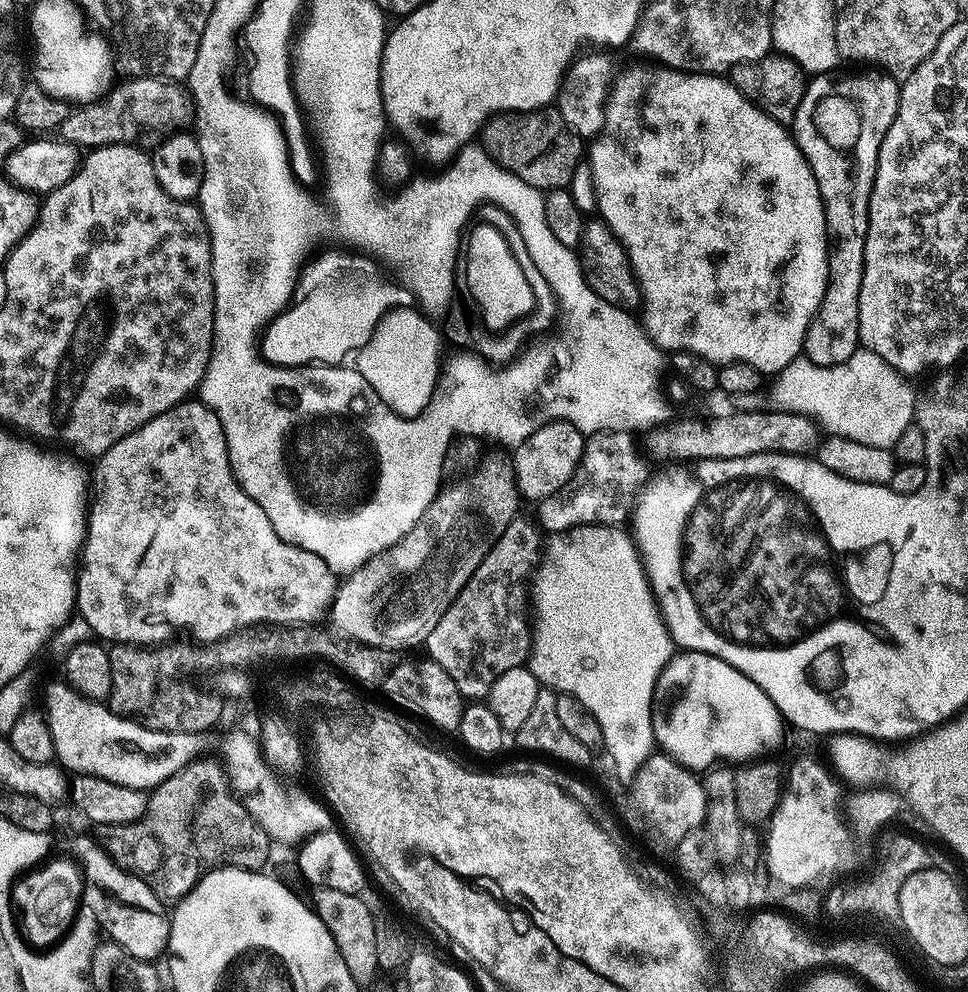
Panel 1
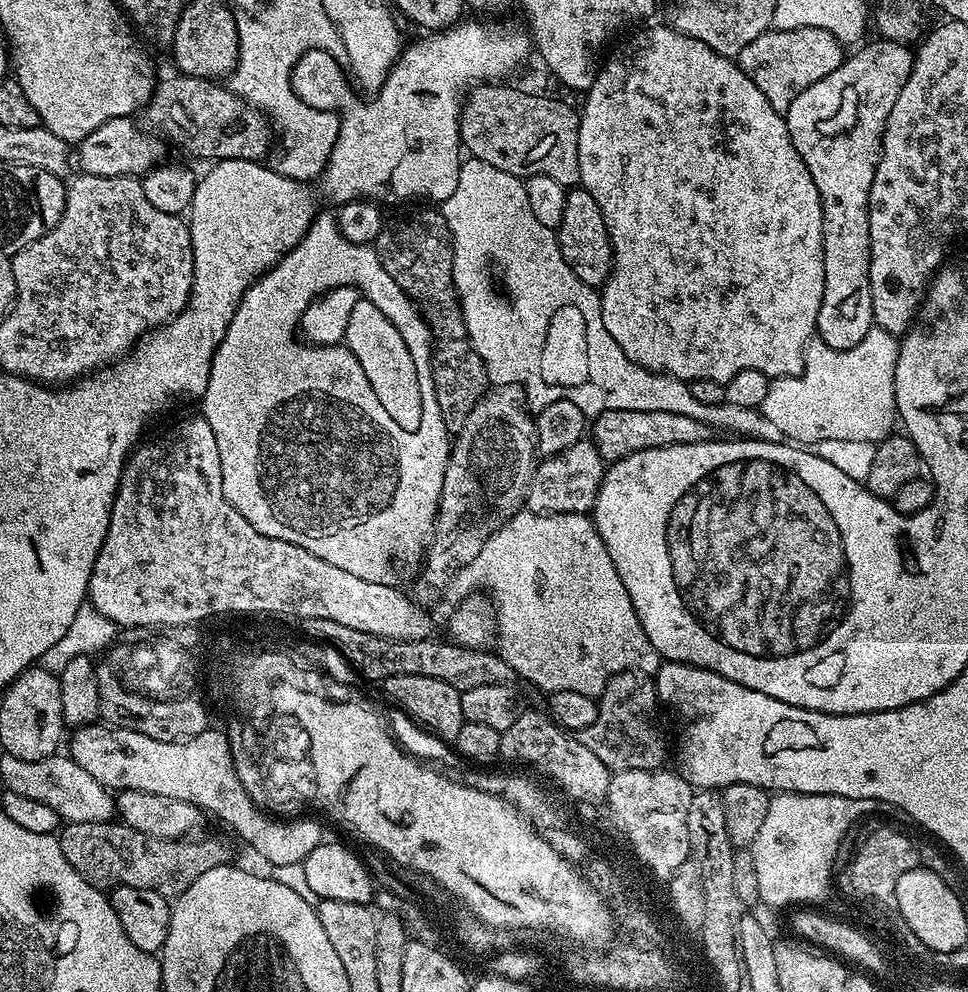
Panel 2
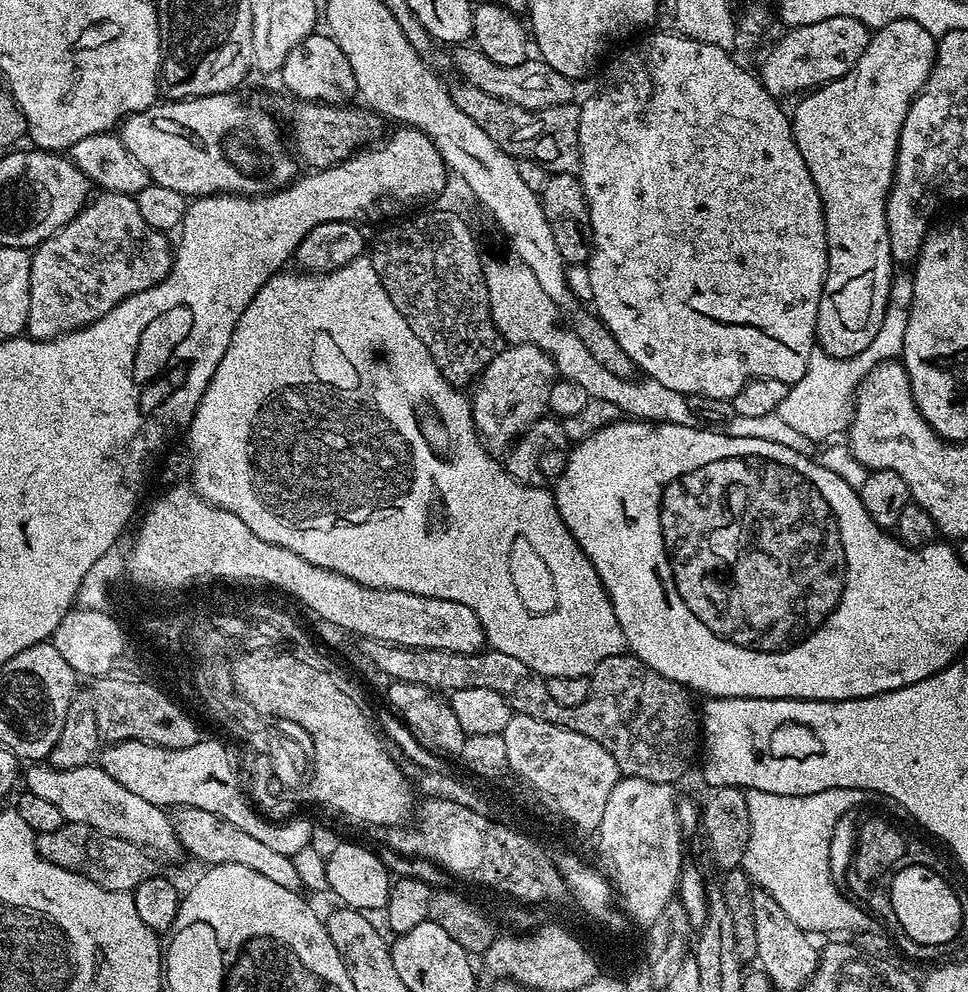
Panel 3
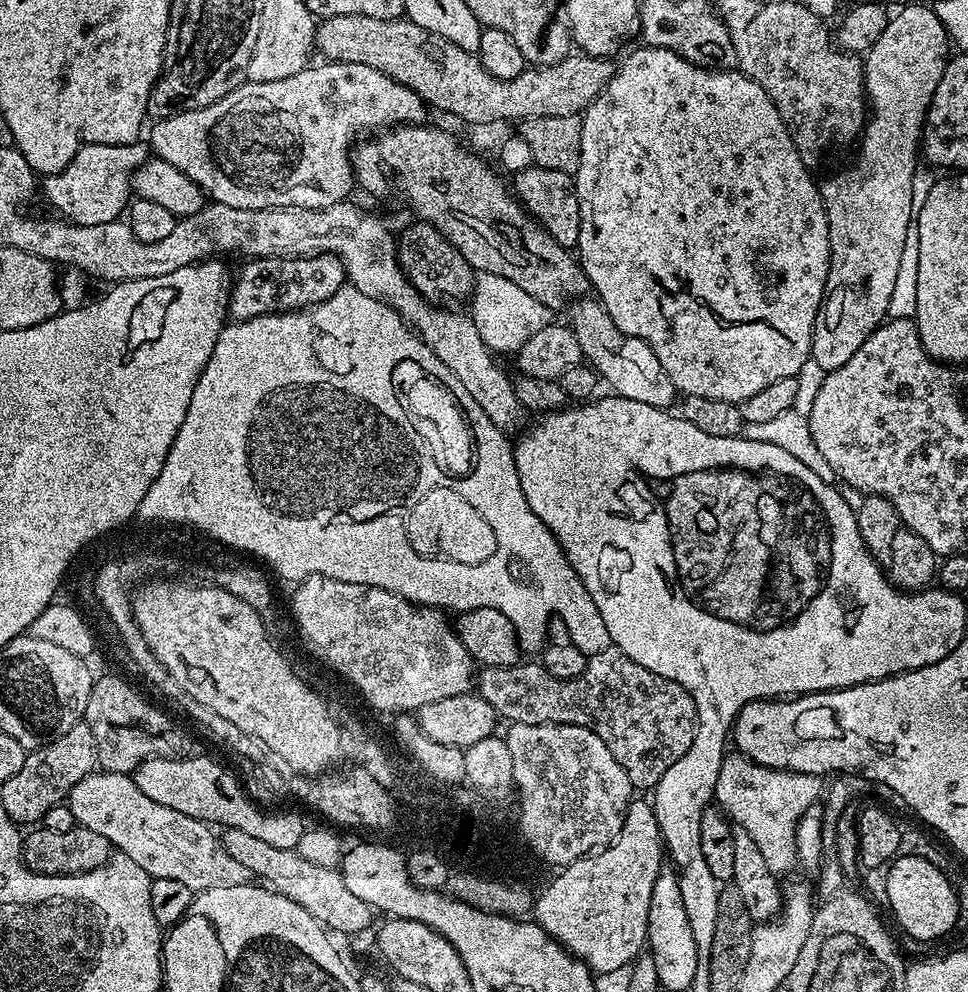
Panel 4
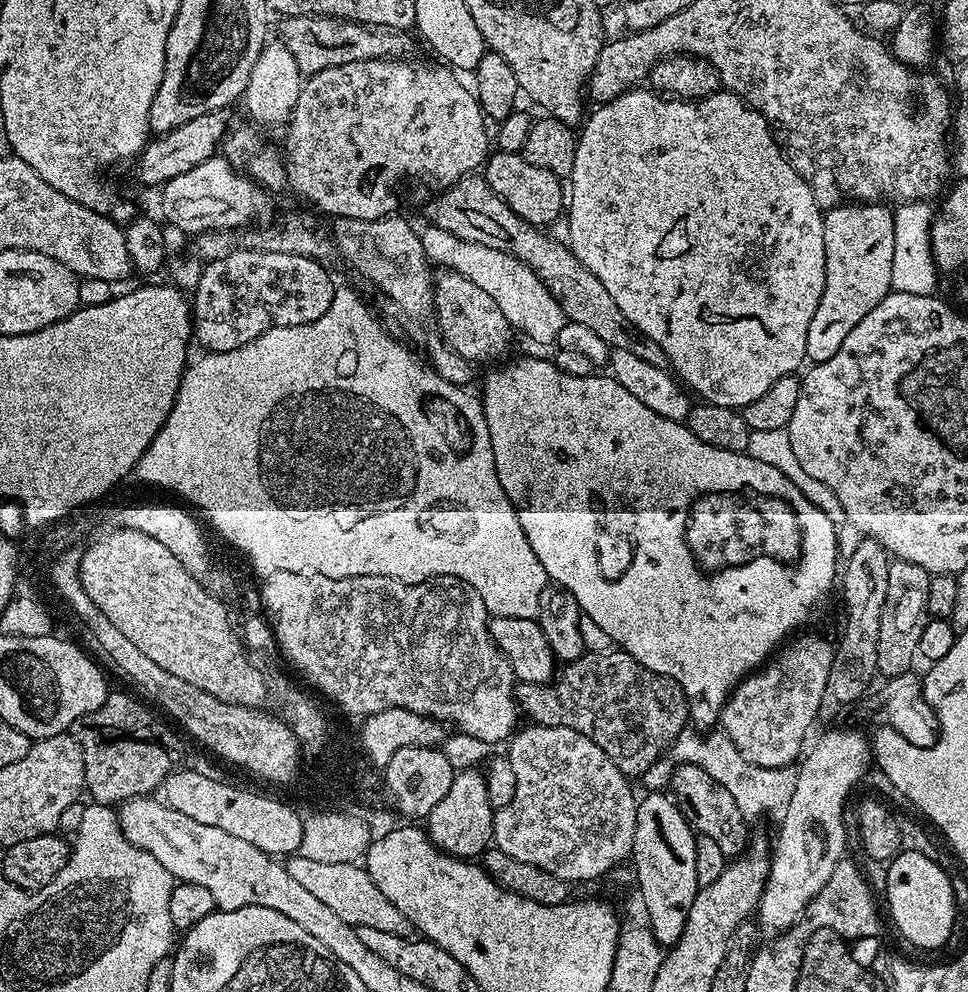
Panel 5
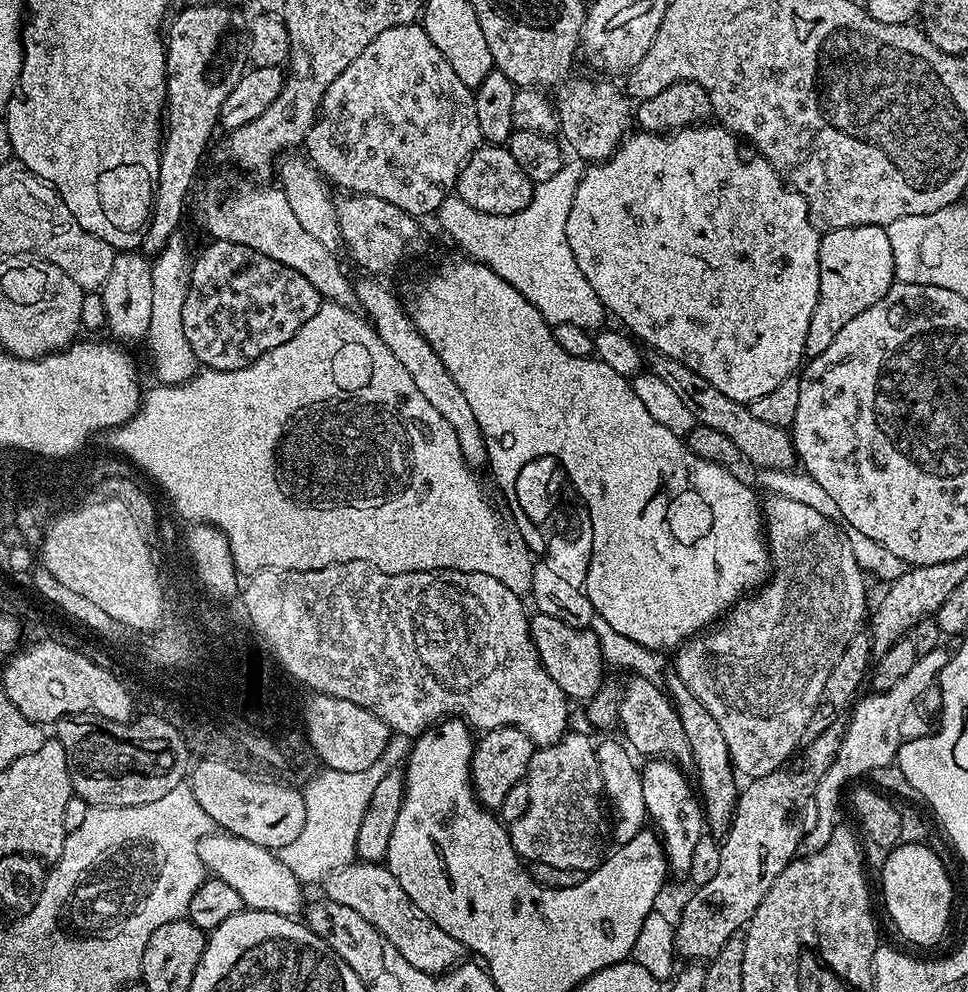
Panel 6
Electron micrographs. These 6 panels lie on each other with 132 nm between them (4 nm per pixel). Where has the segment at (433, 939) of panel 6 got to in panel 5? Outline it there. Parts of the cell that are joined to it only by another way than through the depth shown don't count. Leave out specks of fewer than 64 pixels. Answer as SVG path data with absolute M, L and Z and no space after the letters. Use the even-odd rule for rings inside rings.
M299 854L289 855L286 867L309 894L314 894L314 898L319 898L327 908L334 910L334 914L338 914L338 918L342 918L342 922L351 924L353 928L383 930L385 934L405 938L413 935L414 925L408 921L406 914L402 914L402 910L398 910L398 906L394 906L394 902L390 902L390 898L386 898L386 894L382 894L382 890L378 890L367 867L356 862L317 862Z

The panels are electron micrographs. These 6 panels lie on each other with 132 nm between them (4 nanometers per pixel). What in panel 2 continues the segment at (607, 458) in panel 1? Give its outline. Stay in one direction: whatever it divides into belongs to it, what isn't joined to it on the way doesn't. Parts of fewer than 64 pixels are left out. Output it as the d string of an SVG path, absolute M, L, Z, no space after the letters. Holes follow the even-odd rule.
M585 438L574 442L574 446L537 463L528 487L527 511L537 514L591 513L592 503L596 500L605 471L606 462L600 457L600 451L591 439Z

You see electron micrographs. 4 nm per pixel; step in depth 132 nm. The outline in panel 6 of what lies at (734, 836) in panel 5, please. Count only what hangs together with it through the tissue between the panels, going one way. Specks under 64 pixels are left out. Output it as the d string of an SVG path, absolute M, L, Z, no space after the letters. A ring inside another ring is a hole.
M635 674L629 675L628 678L629 680L623 681L622 684L618 721L619 731L624 731L623 739L627 747L637 757L663 758L680 765L681 769L691 769L690 744L686 742L686 732L682 730L682 722L678 719L672 701L668 699L667 691L657 681Z

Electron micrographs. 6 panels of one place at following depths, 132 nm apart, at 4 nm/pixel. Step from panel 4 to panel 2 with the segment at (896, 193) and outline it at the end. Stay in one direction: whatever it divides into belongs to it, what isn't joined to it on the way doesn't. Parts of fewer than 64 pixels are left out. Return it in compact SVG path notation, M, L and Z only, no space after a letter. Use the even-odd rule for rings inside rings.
M883 38L873 41L873 44L865 43L857 47L853 51L857 52L845 58L834 74L826 74L826 78L814 82L814 86L806 86L806 90L802 90L802 94L790 102L786 113L790 142L794 150L798 150L802 162L806 162L806 170L810 170L814 186L818 186L822 202L826 282L822 306L818 310L816 332L819 339L826 341L831 348L839 349L858 346L858 342L862 342L862 338L866 338L874 326L870 294L870 186L874 186L874 170L880 161L880 144L884 140L886 118L890 118L894 101L898 94L902 94L906 78L910 78L914 59L913 49L908 44Z

